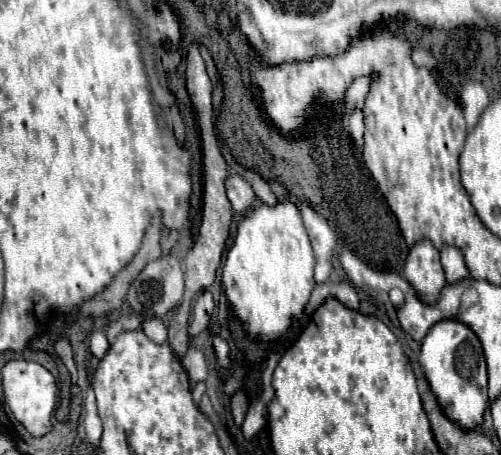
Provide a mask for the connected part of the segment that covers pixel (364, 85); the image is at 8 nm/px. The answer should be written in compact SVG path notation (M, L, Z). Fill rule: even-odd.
M356 78L350 84L350 88L346 90L346 96L344 96L344 112L346 114L352 114L354 110L362 110L368 88L370 88L370 78Z

